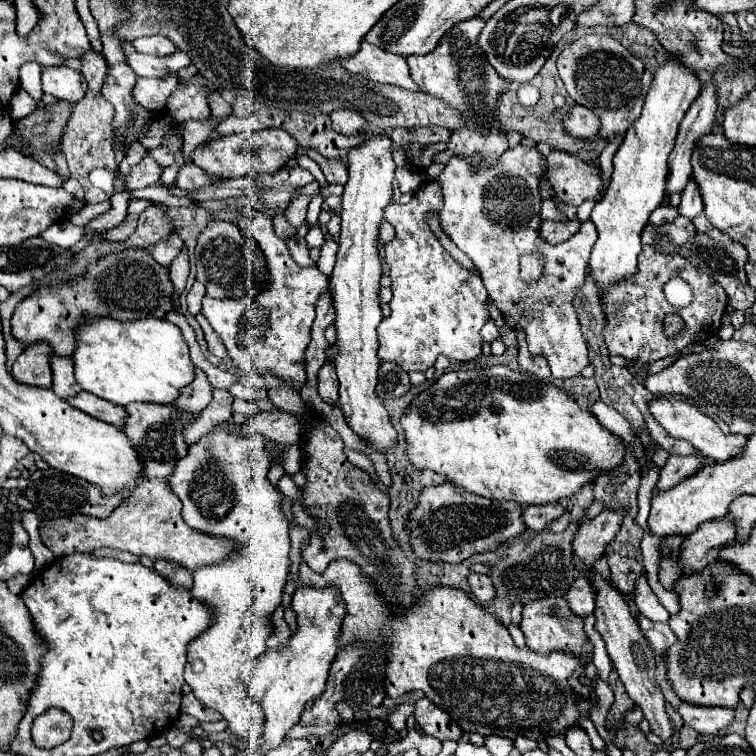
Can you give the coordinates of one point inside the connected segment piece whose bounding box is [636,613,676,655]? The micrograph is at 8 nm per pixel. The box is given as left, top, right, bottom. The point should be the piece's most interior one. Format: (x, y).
(659, 634)

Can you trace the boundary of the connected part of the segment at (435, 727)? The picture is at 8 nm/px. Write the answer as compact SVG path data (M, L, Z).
M420 699L416 701L416 711L414 711L414 719L416 719L416 725L426 733L426 735L432 735L440 741L444 739L458 739L462 729L450 721L450 717L438 709L436 705L432 705L428 699Z

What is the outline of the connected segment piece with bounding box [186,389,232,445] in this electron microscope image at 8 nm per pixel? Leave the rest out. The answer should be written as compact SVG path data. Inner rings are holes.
M214 389L214 399L208 403L208 407L200 413L198 421L186 433L188 445L198 441L202 437L202 433L212 429L214 423L220 423L220 421L230 419L230 417L232 417L232 395L228 391Z

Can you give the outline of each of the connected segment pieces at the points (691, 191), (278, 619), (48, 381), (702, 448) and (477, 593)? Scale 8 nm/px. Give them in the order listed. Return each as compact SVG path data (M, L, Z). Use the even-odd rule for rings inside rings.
M690 181L690 185L682 193L682 203L678 207L678 213L692 221L694 217L698 217L702 213L702 209L704 209L704 205L700 201L700 193L696 193L696 185L692 185L692 181Z
M280 604L272 615L272 621L275 625L275 633L266 641L267 649L277 649L279 644L286 641L290 636L290 629L284 620L284 608Z
M32 345L24 351L26 353L20 353L12 365L10 371L12 377L18 383L48 389L52 385L52 371L50 371L52 353L48 353L48 345Z
M654 399L650 403L650 413L656 417L656 421L674 437L674 439L686 439L690 441L698 453L708 461L708 463L724 463L732 457L742 455L744 451L744 443L748 441L748 437L744 435L724 435L720 431L720 427L704 413L700 413L692 403L682 401L682 399Z
M470 573L468 575L468 583L472 589L472 595L480 601L480 603L488 603L496 597L496 589L492 585L492 579L488 575L478 575L478 573Z

